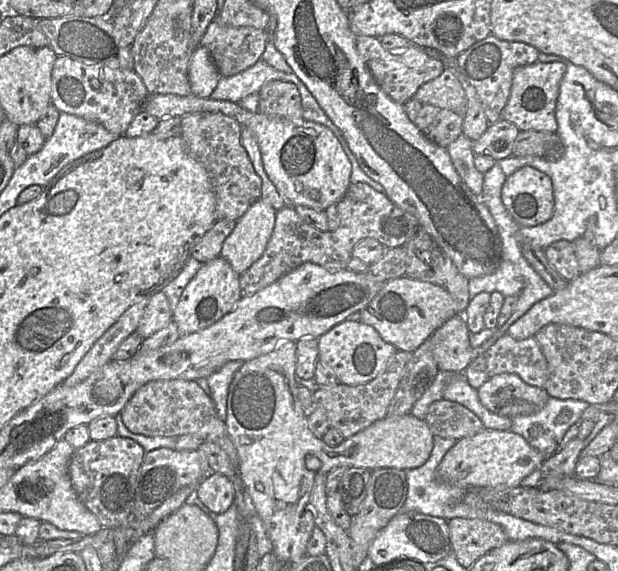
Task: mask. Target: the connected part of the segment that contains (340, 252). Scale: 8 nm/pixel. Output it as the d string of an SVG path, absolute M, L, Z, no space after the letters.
M353 183L337 202L340 226L335 231L321 231L305 222L294 206L285 205L277 211L272 235L262 256L240 275L242 297L251 296L274 283L305 262L318 264L331 272L347 268L352 249L364 238L374 238L386 248L403 246L419 227L418 220L396 206L385 193L367 183Z

